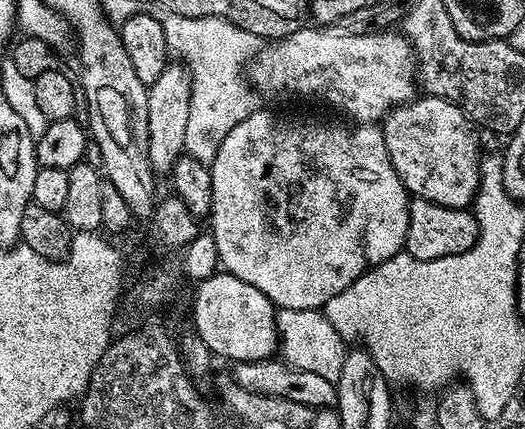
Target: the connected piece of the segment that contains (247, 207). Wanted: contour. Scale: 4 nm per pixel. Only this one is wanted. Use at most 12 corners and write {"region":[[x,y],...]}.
{"region":[[256,108],[211,164],[219,265],[320,310],[405,249],[376,124]]}

